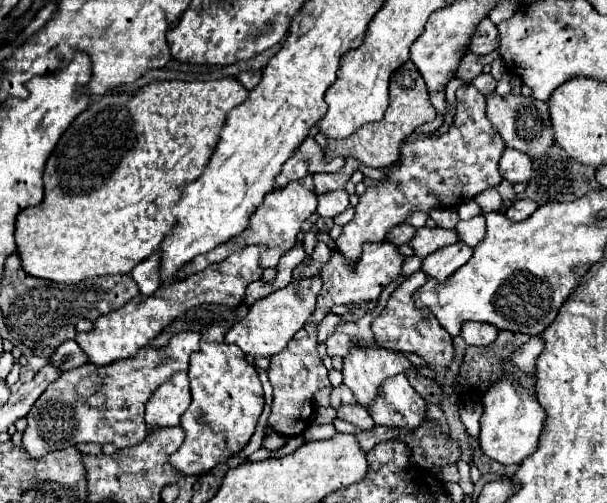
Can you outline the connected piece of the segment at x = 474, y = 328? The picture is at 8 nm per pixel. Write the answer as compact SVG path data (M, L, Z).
M463 322L461 326L461 336L467 344L475 346L487 346L491 344L499 334L497 326L491 324L481 324L481 322Z

